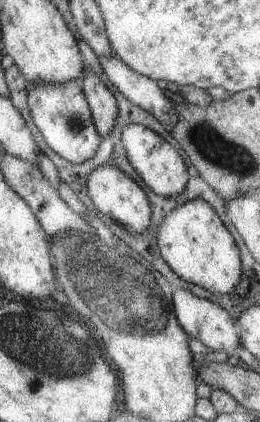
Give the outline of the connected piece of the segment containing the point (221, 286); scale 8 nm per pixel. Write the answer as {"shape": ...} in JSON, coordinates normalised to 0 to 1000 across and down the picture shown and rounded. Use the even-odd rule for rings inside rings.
{"shape":[[[731,474],[650,498],[604,540],[619,611],[696,664],[819,697],[885,699],[927,664],[927,626],[896,562],[819,493],[781,474]]]}

